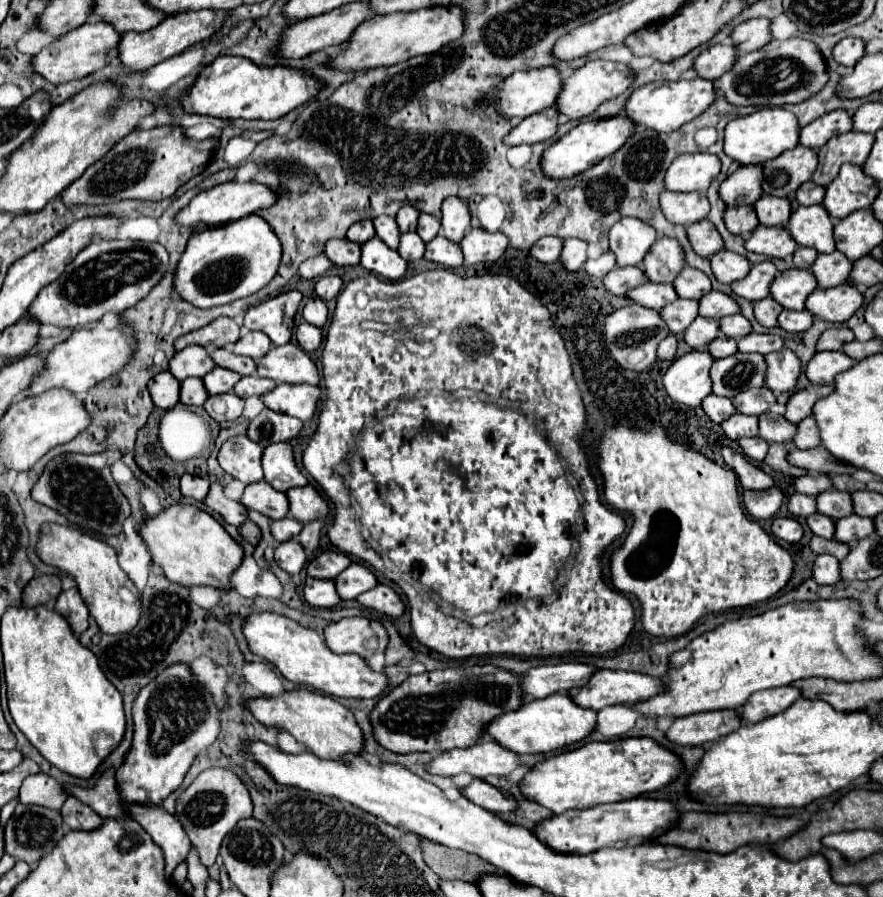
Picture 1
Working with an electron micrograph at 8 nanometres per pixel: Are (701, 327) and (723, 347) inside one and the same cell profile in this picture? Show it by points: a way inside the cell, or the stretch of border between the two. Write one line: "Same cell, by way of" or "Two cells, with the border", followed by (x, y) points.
Two cells, with the border (706, 350), (708, 344), (711, 344), (712, 340), (715, 340), (716, 336), (719, 336), (721, 334)

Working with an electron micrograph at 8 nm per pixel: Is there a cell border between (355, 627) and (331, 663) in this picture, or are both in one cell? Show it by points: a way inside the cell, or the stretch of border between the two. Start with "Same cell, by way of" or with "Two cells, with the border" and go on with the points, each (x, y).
Two cells, with the border (322, 634), (324, 635), (324, 642), (334, 654), (357, 654), (366, 659)

